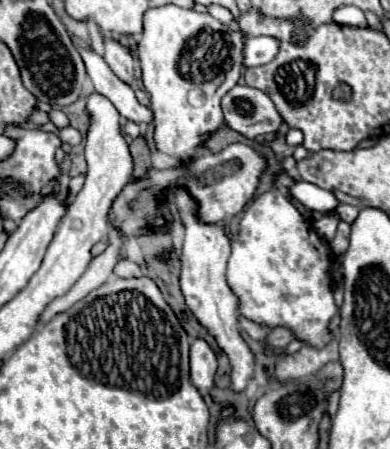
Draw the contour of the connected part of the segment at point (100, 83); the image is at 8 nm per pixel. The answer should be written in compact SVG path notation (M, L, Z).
M80 48L78 52L86 64L88 76L92 80L96 92L106 96L114 104L114 108L120 112L122 118L132 120L136 124L154 122L154 112L136 100L134 90L128 84L120 82L120 78L110 70L110 66L104 62L104 58L100 54L84 50L84 48Z

